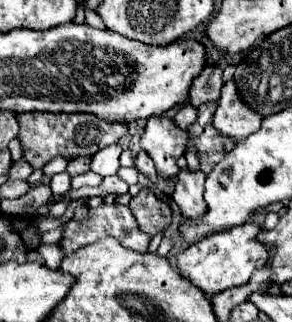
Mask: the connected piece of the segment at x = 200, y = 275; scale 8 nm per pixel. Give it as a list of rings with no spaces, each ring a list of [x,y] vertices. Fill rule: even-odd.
[[[249,221],[237,229],[233,227],[221,233],[213,233],[203,241],[183,249],[177,255],[177,265],[183,271],[183,275],[189,277],[189,281],[207,295],[215,295],[231,287],[245,285],[251,279],[253,271],[259,269],[259,265],[265,265],[267,261],[267,247],[259,245],[257,241],[259,231],[261,231],[261,225],[255,221]]]

